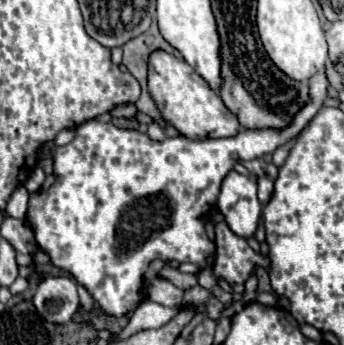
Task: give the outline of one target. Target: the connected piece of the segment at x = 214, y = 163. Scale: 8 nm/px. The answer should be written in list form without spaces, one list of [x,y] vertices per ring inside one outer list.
[[[324,72],[316,74],[316,76],[312,78],[312,82],[310,82],[310,96],[312,96],[312,100],[310,100],[308,108],[302,108],[302,110],[296,114],[296,120],[294,120],[288,128],[284,128],[284,132],[272,132],[272,130],[248,132],[248,130],[240,130],[236,136],[230,136],[230,138],[216,138],[216,140],[212,140],[212,138],[192,140],[192,138],[186,138],[186,136],[180,134],[180,136],[172,136],[172,138],[168,136],[166,140],[156,142],[156,140],[148,138],[148,134],[144,134],[144,132],[128,130],[128,128],[118,128],[118,126],[114,126],[112,122],[102,124],[102,122],[96,122],[96,120],[88,120],[88,122],[80,124],[80,126],[76,128],[76,138],[74,138],[70,144],[66,144],[66,146],[58,146],[56,152],[54,152],[54,174],[56,174],[58,180],[56,180],[48,190],[30,192],[26,222],[28,222],[28,226],[30,226],[32,232],[34,232],[34,238],[36,238],[36,242],[38,242],[38,248],[44,250],[44,252],[50,256],[50,262],[52,262],[56,268],[68,272],[68,274],[76,280],[76,284],[84,286],[84,288],[90,292],[90,296],[94,298],[94,302],[98,304],[98,308],[100,308],[104,314],[116,316],[116,318],[118,318],[118,316],[124,316],[124,314],[128,314],[128,312],[134,312],[142,302],[148,300],[148,296],[144,294],[144,272],[148,270],[148,264],[150,264],[152,260],[162,260],[162,262],[172,262],[172,260],[176,260],[176,262],[194,262],[194,264],[200,264],[202,268],[206,266],[206,258],[214,252],[214,244],[208,240],[204,224],[206,224],[206,216],[216,208],[216,200],[218,200],[218,192],[220,192],[220,184],[222,184],[224,176],[232,170],[232,166],[234,166],[236,162],[246,162],[246,160],[264,156],[264,154],[268,154],[268,152],[274,152],[274,150],[276,150],[278,146],[282,146],[286,140],[290,140],[292,136],[296,136],[296,134],[306,126],[306,122],[312,120],[312,118],[316,116],[316,112],[322,108],[322,102],[324,102],[324,98],[326,98],[326,88],[328,88],[328,80],[326,80]]]

